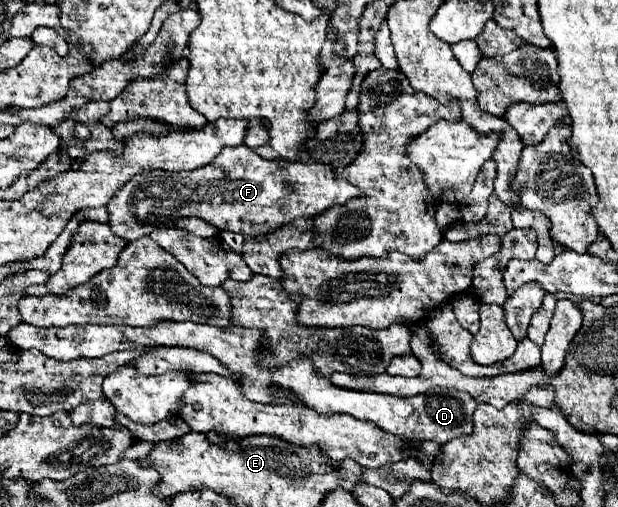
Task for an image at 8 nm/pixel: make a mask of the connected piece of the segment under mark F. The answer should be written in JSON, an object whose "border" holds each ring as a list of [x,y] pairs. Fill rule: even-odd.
{"border":[[[246,146],[224,148],[212,164],[192,172],[144,172],[134,176],[134,180],[120,188],[114,200],[110,200],[108,224],[114,228],[114,234],[132,242],[164,226],[174,226],[178,218],[198,216],[220,230],[240,232],[252,238],[274,232],[282,222],[316,216],[332,206],[344,206],[348,200],[364,196],[338,174],[338,170],[326,164],[280,164],[258,158],[258,154]]]}

